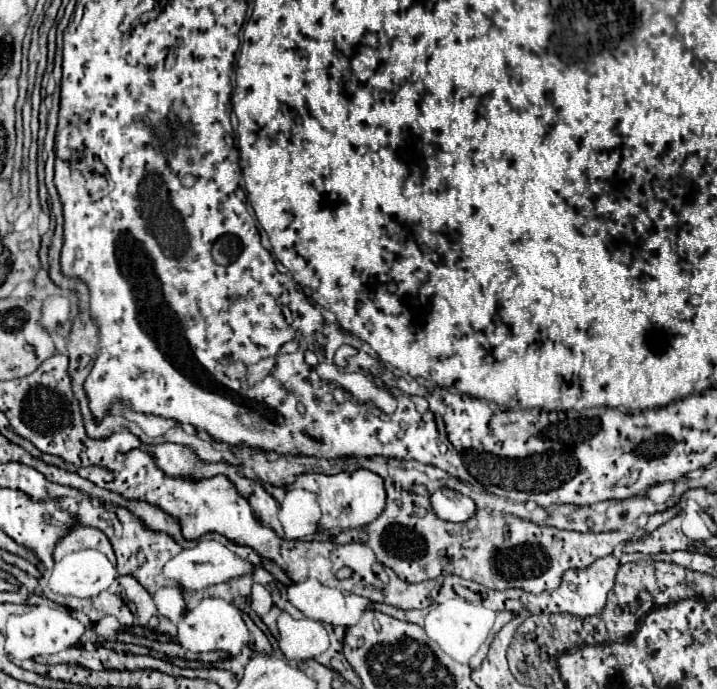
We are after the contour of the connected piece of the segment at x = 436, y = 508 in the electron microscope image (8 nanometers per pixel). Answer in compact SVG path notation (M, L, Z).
M442 487L430 495L432 511L444 521L468 521L474 515L474 501L462 493Z

